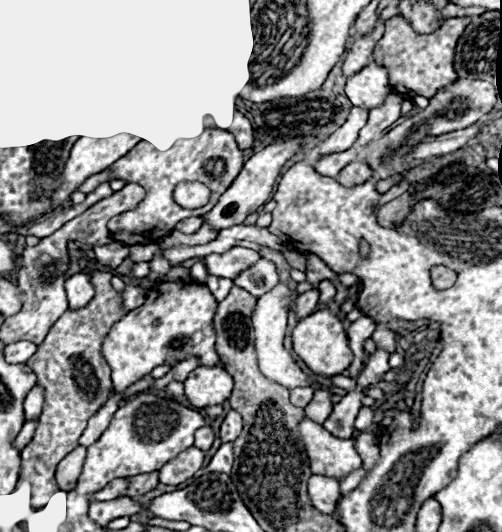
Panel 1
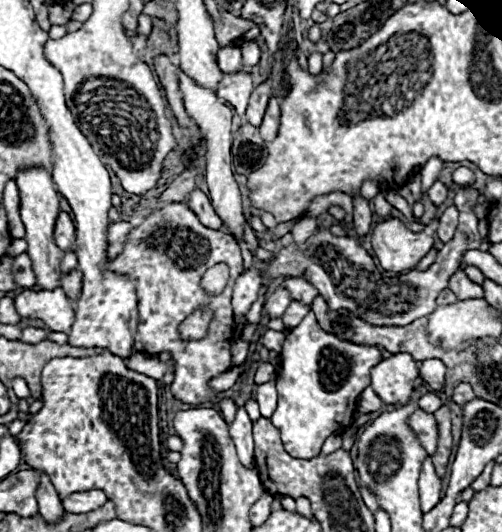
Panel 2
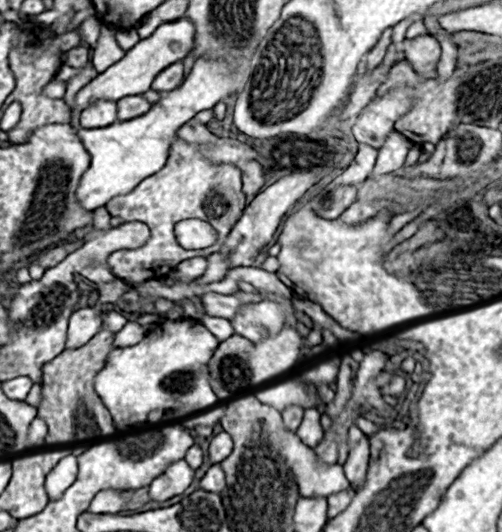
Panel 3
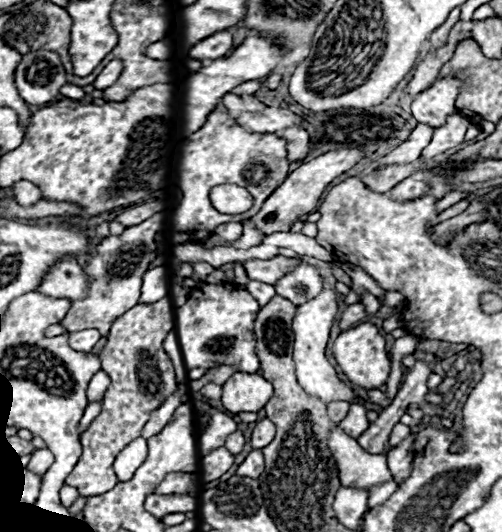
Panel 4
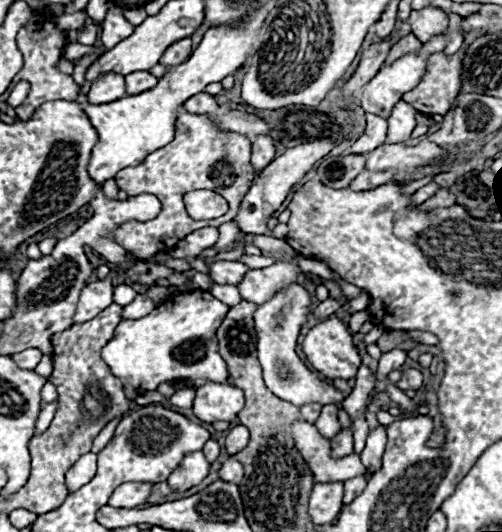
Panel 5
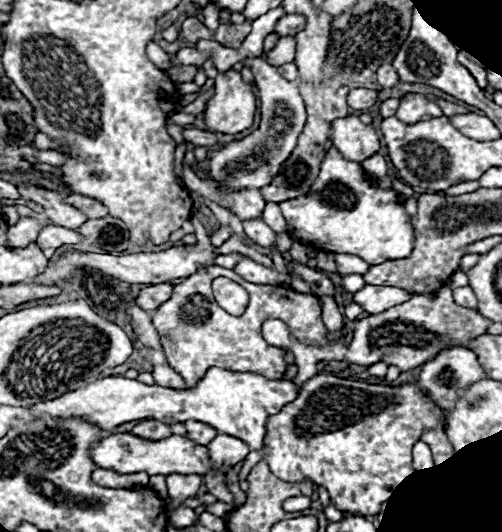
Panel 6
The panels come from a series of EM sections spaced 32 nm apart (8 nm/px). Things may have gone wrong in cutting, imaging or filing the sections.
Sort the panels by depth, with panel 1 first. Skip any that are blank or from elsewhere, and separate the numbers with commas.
1, 4, 3, 5, 6, 2

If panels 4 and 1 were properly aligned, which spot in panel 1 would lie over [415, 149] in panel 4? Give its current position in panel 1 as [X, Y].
[355, 130]

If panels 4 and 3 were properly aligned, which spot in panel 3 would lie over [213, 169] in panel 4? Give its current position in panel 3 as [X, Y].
[178, 204]

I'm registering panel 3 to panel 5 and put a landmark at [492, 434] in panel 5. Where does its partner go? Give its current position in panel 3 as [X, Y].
[475, 446]

